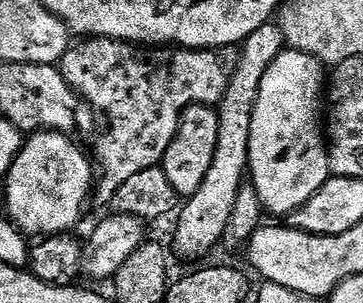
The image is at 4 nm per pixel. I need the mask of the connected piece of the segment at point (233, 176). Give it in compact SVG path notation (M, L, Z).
M276 22L261 25L242 44L237 70L229 82L228 92L218 105L220 132L217 133L216 156L209 168L204 184L183 206L174 234L174 250L182 258L200 258L222 242L232 212L236 206L239 188L245 181L248 136L251 130L252 112L259 95L260 81L279 52L286 48L286 37Z

